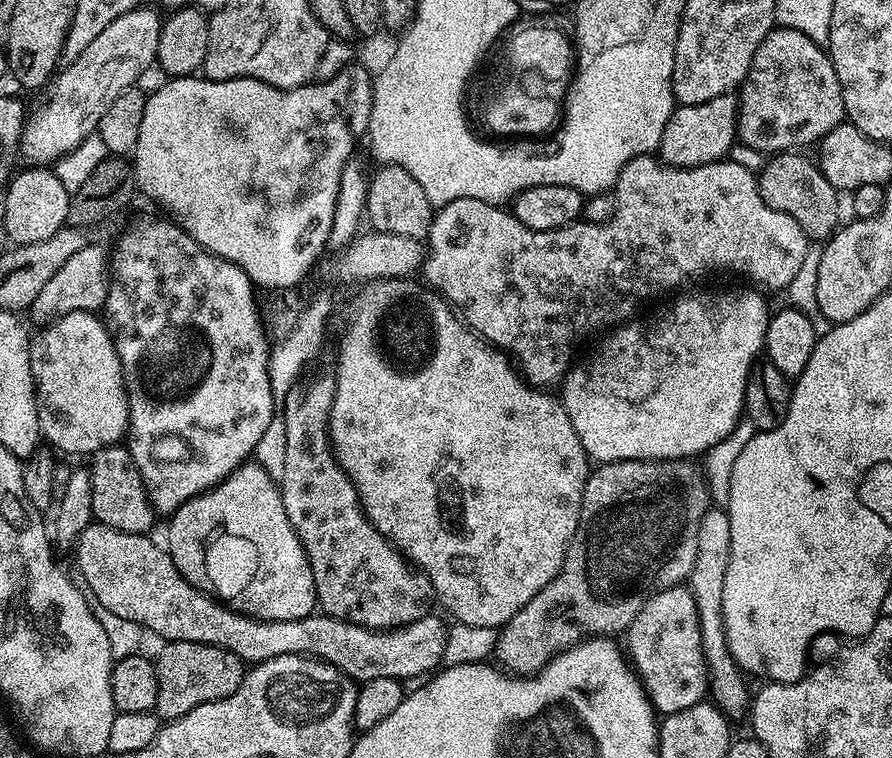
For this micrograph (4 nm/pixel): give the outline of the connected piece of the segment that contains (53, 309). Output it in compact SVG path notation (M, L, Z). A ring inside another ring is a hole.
M95 242L86 245L82 250L78 250L76 254L71 255L59 267L58 272L50 278L46 286L42 287L42 290L39 291L30 309L30 315L37 320L37 325L47 326L53 320L62 318L71 312L96 312L97 310L103 309L104 299L107 298L110 287L110 256L106 248L104 252L101 244L100 242Z

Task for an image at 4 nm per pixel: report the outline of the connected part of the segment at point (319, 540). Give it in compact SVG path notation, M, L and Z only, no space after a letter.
M331 375L316 376L308 385L303 385L304 393L300 396L296 408L292 409L287 415L283 415L284 425L286 426L286 466L282 470L282 474L278 478L280 485L280 493L282 494L282 506L286 506L286 518L290 518L290 526L294 526L294 530L298 534L298 538L304 547L306 558L310 562L310 570L314 574L314 586L316 587L317 605L327 615L338 618L339 620L348 620L352 624L357 624L363 628L378 628L381 630L391 630L401 628L410 622L418 622L418 618L429 615L433 611L434 593L432 591L432 583L426 573L420 571L419 568L413 566L409 561L405 560L404 555L397 550L385 536L378 534L378 530L368 520L368 516L364 513L364 509L360 507L360 496L356 493L356 487L352 485L352 479L345 474L339 462L336 461L336 453L332 450L332 439L328 436L328 415L332 409L332 403L336 397L336 381Z

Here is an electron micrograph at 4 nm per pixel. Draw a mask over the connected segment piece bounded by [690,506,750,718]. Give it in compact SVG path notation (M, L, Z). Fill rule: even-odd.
M709 507L698 526L698 554L694 558L690 587L698 606L698 622L702 634L704 661L708 664L708 686L711 703L725 716L735 718L749 711L749 681L730 654L722 618L722 586L726 582L726 566L730 566L730 518L723 507Z

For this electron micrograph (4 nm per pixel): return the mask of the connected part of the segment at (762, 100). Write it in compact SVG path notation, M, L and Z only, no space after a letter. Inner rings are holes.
M773 27L772 32L758 46L752 69L738 89L740 113L736 119L736 134L744 148L753 148L765 154L779 154L803 149L803 144L815 145L830 130L845 123L842 85L827 51L815 44L806 34L793 28Z

